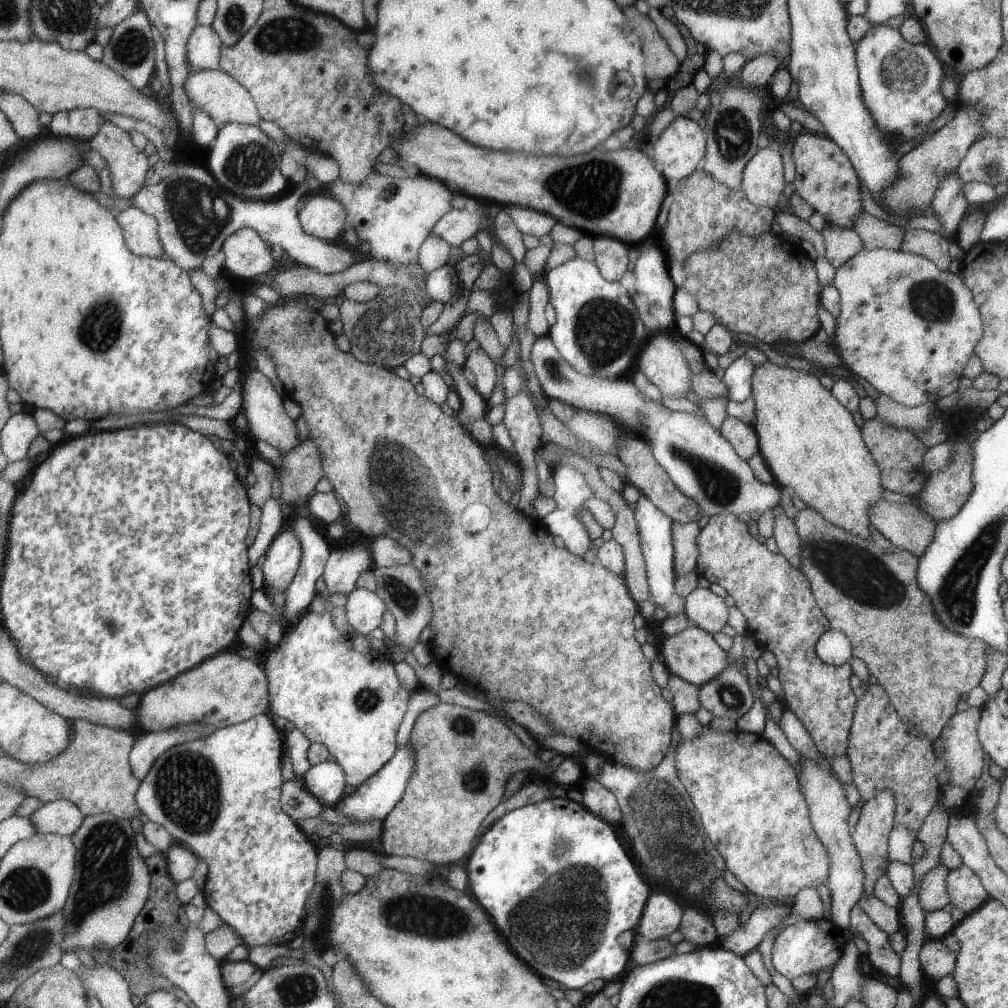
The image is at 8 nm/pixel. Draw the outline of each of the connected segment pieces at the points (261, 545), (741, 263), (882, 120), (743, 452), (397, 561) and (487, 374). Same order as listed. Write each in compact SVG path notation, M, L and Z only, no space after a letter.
M266 498L264 500L266 504L262 504L262 517L260 520L260 532L254 541L254 544L250 546L250 559L252 560L252 565L257 566L258 559L260 556L264 555L270 544L274 541L274 538L278 536L278 532L282 530L282 508L281 503L276 499Z
M770 231L760 238L747 239L746 235L733 232L712 246L710 250L698 252L686 261L685 277L680 284L696 296L699 311L712 313L719 323L734 334L749 334L771 346L788 341L790 344L809 341L820 328L818 302L821 302L820 284L812 262L800 245L782 239Z
M871 25L855 43L861 90L877 126L886 134L900 134L905 143L916 140L948 106L940 92L943 64L928 44L910 44L899 29Z
M726 416L720 432L733 444L737 454L746 462L760 452L760 440L753 426L746 424L736 417Z
M386 536L376 537L370 539L370 544L370 550L373 551L374 567L414 564L410 550L392 538Z
M481 347L470 349L464 368L472 371L476 377L475 390L487 402L498 382L498 374L496 374L496 365Z

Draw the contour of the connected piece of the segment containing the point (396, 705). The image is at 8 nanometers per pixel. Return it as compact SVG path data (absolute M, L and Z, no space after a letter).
M326 598L326 604L324 604L324 612L316 614L311 609L307 610L305 614L300 618L300 621L291 629L288 629L282 640L277 647L268 646L265 653L262 655L262 664L267 676L267 690L268 690L268 711L272 718L285 718L287 721L293 722L296 728L300 730L310 743L321 743L330 750L330 755L334 756L333 760L345 770L345 784L350 786L360 787L366 781L369 781L371 777L379 773L390 761L390 758L394 757L394 750L396 750L396 732L402 724L402 718L406 714L406 706L408 706L408 700L410 700L410 694L413 692L406 690L406 686L401 682L400 676L397 675L396 666L382 655L382 651L375 647L373 650L366 654L359 654L353 649L353 639L351 636L344 636L336 630L334 622L332 622L332 609L333 606Z

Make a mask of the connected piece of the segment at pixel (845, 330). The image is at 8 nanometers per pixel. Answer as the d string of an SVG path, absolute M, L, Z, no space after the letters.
M864 248L836 269L834 286L841 294L834 348L852 373L864 378L878 393L906 407L936 403L958 391L962 370L985 334L980 308L960 274L942 271L936 263L919 255Z

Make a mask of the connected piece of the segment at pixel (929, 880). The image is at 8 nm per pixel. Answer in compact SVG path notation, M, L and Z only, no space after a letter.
M938 864L936 868L930 868L930 872L926 872L926 876L920 880L919 900L925 912L941 910L950 906L948 872L949 869L946 866Z

